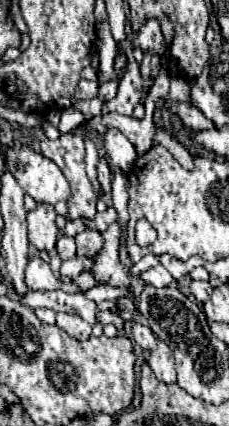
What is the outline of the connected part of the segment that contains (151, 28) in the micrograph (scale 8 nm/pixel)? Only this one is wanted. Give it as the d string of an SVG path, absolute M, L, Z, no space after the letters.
M149 20L132 41L132 47L140 47L142 51L150 51L152 55L162 56L165 53L165 41L159 23Z

